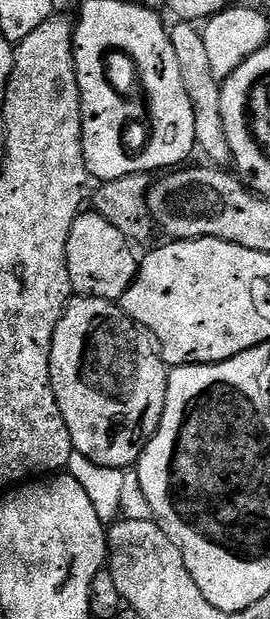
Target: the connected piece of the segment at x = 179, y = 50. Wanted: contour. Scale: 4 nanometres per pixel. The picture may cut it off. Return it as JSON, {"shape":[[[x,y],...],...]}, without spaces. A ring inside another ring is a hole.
{"shape":[[[175,22],[175,25],[172,23],[169,31],[173,42],[173,54],[177,54],[177,67],[181,69],[181,82],[185,82],[185,94],[189,94],[189,102],[193,104],[195,143],[198,151],[200,153],[203,151],[211,159],[208,161],[212,165],[226,165],[231,159],[231,151],[219,117],[221,84],[213,78],[213,70],[209,70],[209,58],[206,56],[202,31],[191,22]]]}

